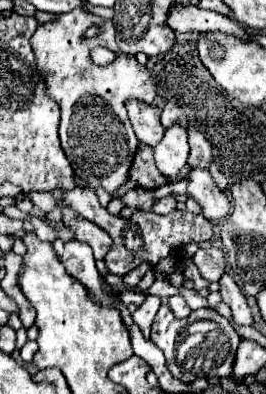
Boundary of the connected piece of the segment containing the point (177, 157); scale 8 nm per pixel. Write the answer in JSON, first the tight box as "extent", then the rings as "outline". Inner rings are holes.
{"extent":[155,127,189,183],"outline":[[[171,127],[165,131],[165,137],[155,147],[155,163],[163,177],[171,183],[177,181],[177,175],[187,165],[189,143],[187,131],[183,127]]]}

